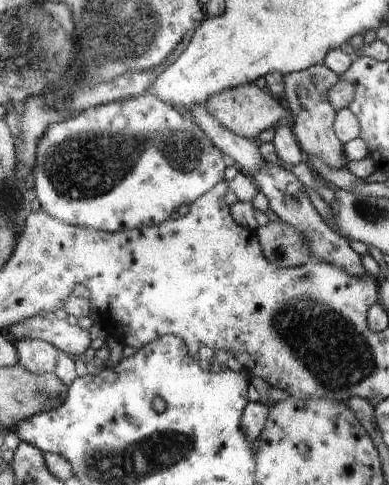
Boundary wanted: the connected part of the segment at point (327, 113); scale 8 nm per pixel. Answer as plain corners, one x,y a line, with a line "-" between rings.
323,63
300,72
284,74
282,78
284,83
283,100
288,107
289,124
306,159
310,155
314,155
332,169
343,168
347,164
345,148
338,140
337,132
334,129
337,112
328,99
328,92
340,82
341,78
326,68

